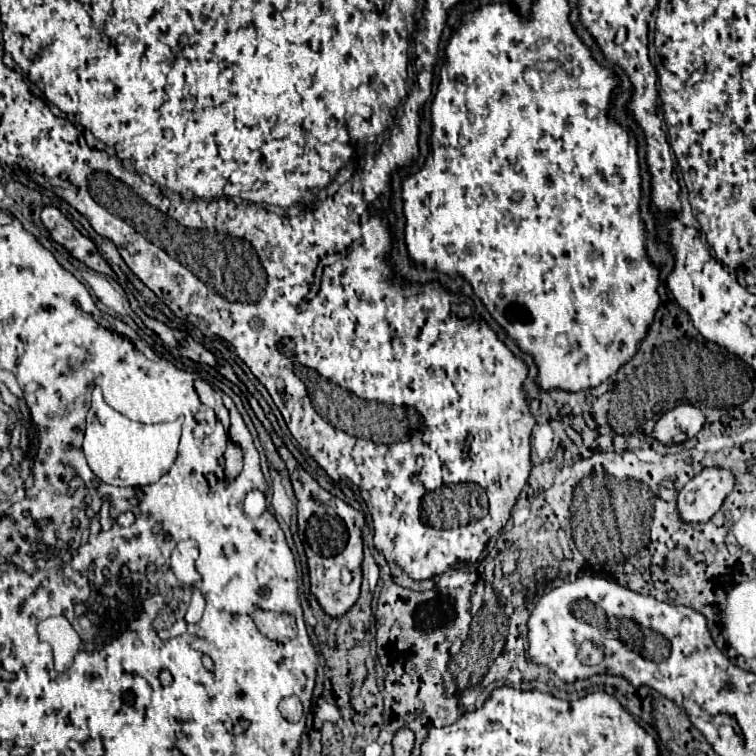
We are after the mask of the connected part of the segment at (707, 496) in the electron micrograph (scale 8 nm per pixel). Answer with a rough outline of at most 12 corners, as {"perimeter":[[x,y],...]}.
{"perimeter":[[704,469],[678,493],[684,523],[706,523],[734,487],[728,469]]}

